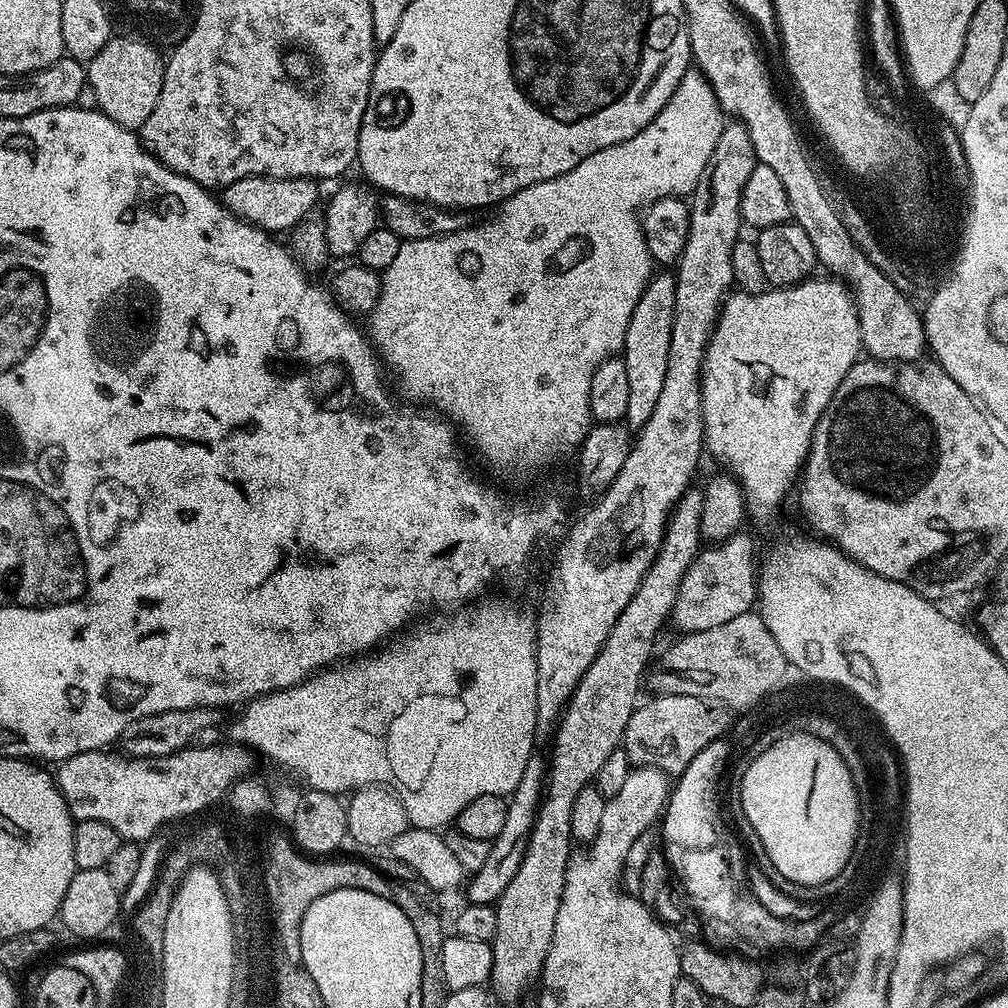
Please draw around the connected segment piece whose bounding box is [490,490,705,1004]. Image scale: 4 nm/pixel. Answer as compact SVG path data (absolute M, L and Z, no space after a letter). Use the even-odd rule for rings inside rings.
M685 491L680 497L675 508L672 509L668 523L664 529L664 541L660 544L660 550L656 553L656 559L648 567L648 573L644 581L638 586L638 590L630 598L630 602L622 610L622 614L614 622L606 642L600 648L600 653L590 662L586 674L578 682L578 686L572 692L567 704L564 705L562 715L555 725L556 737L552 740L552 764L546 768L546 787L542 792L540 807L536 810L536 820L532 824L532 830L528 833L526 847L523 849L520 865L506 890L495 901L494 907L498 918L498 930L490 941L492 946L492 975L490 977L490 992L497 1001L504 1004L512 1004L528 988L528 983L533 983L534 977L543 967L543 954L550 939L550 931L555 916L556 905L559 903L560 891L563 888L562 858L560 852L564 851L572 833L571 812L577 792L589 782L595 781L599 768L604 765L604 760L610 758L610 754L617 751L616 736L623 737L629 731L632 722L632 710L637 707L636 691L640 688L640 675L648 664L648 655L652 652L652 643L660 632L660 627L667 623L670 616L672 601L672 589L677 585L686 570L691 566L701 551L700 532L696 521L701 511L705 493L703 491Z

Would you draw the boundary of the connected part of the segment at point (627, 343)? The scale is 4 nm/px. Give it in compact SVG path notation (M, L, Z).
M653 275L638 298L638 306L634 306L634 314L630 314L622 349L622 359L626 370L626 382L623 387L626 389L628 416L636 423L636 426L643 426L648 421L658 402L658 394L662 394L662 386L666 382L668 369L668 351L672 341L672 320L675 317L675 275Z

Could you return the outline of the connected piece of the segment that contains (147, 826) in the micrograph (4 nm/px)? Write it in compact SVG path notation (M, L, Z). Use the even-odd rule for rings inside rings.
M235 743L208 744L205 748L185 746L169 756L155 758L133 758L113 750L97 750L74 754L68 760L59 761L55 769L54 779L60 794L64 799L73 821L93 820L102 822L108 828L114 829L118 835L128 842L145 842L155 837L163 824L171 820L177 822L185 818L195 817L203 813L208 800L216 800L225 795L235 780L241 779L252 766L253 753L249 749Z

